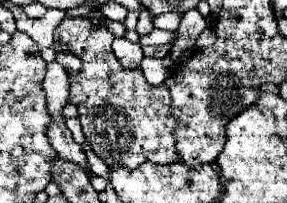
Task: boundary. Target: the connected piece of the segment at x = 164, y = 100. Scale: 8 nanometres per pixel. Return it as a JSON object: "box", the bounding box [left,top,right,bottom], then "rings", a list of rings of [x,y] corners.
{"box":[59,17,179,169],"rings":[[[65,17],[59,25],[61,43],[81,59],[81,71],[69,75],[69,103],[79,107],[79,121],[91,149],[109,167],[135,169],[145,161],[169,165],[179,161],[175,151],[175,117],[171,115],[171,93],[163,85],[149,85],[141,69],[125,71],[111,51],[113,33],[95,25],[91,17]]]}

